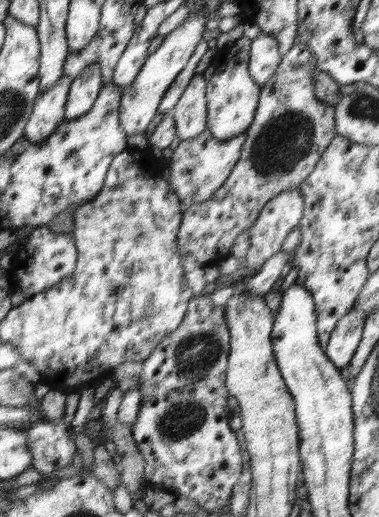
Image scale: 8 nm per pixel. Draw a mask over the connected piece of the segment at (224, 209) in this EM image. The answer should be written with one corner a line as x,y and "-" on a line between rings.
305,42
300,44
295,44
290,47
290,50
282,57
278,68
274,71
274,74
266,81
266,84
261,87
259,94
259,101
257,104
257,109
254,115
254,120
250,123
250,126
245,130
245,141
241,146
240,160
236,162
234,169
228,175
228,178
224,181
224,184
214,192
214,194
208,199
204,200
198,204
192,204
185,209
184,218
180,226
180,234
177,236
178,252
182,255
186,253
191,254
202,266
218,266
224,261
230,254
232,250
232,244
240,232
249,233
250,228
255,223
258,218
260,211
264,208
264,205
277,194
290,190
292,188
297,188
297,186
304,182
304,179
312,172
315,168
322,153
326,150
326,147
330,144
330,141
337,135
335,131
335,108
332,105
328,105
324,101
320,101
314,94
314,83
316,71
320,71
315,63
315,57
311,53
311,50
306,46

